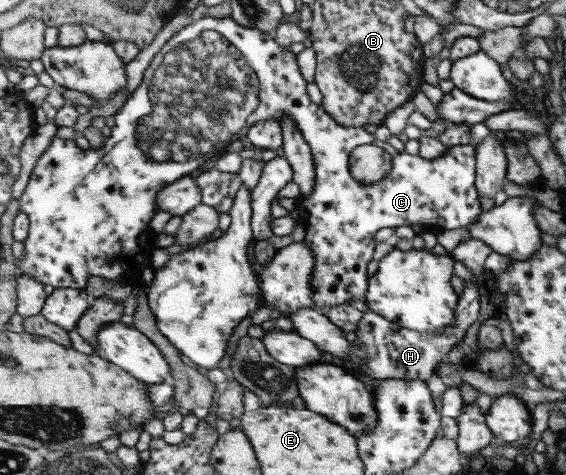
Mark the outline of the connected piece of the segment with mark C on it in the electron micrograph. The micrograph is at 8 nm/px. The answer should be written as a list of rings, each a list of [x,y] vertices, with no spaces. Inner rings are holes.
[[[206,16],[198,19],[191,25],[186,26],[177,32],[160,50],[160,54],[156,55],[150,68],[146,72],[146,76],[142,85],[131,95],[126,105],[120,110],[120,115],[116,116],[115,125],[112,128],[111,136],[105,140],[105,145],[102,148],[90,148],[84,150],[78,146],[77,141],[73,139],[56,138],[53,139],[50,148],[40,157],[33,173],[31,174],[28,186],[24,195],[19,199],[20,211],[25,212],[30,219],[31,227],[28,238],[24,242],[24,256],[21,260],[16,261],[19,269],[18,271],[31,274],[37,278],[43,285],[49,284],[54,289],[75,288],[84,289],[84,284],[88,282],[88,276],[103,276],[110,280],[133,282],[136,287],[148,287],[148,284],[143,280],[143,268],[150,265],[150,258],[148,254],[158,250],[154,244],[155,234],[150,230],[148,224],[154,218],[154,214],[159,210],[159,194],[160,190],[167,189],[168,186],[179,181],[180,178],[187,177],[188,174],[196,172],[207,158],[220,158],[221,154],[228,154],[228,150],[232,150],[232,142],[236,139],[249,138],[249,131],[256,122],[266,120],[276,120],[282,122],[284,118],[292,118],[296,122],[296,126],[300,128],[302,136],[308,141],[308,144],[313,150],[313,155],[316,163],[316,190],[306,196],[306,198],[297,198],[296,209],[299,211],[299,221],[304,224],[306,230],[304,241],[308,246],[311,246],[312,252],[315,254],[315,273],[311,278],[311,289],[315,294],[315,306],[319,308],[331,308],[333,306],[343,305],[345,302],[351,300],[365,301],[366,293],[369,289],[369,281],[371,276],[368,276],[368,264],[374,258],[374,248],[376,248],[376,234],[382,228],[398,228],[398,226],[410,226],[417,231],[430,231],[436,233],[438,230],[454,230],[454,228],[463,229],[465,226],[474,225],[479,221],[479,216],[482,211],[482,204],[480,204],[480,196],[477,181],[477,147],[471,144],[453,146],[449,148],[442,156],[435,159],[422,158],[422,156],[412,155],[407,149],[398,151],[389,141],[378,140],[374,134],[366,132],[364,128],[348,128],[341,126],[336,120],[326,112],[326,109],[321,105],[314,104],[310,100],[308,94],[308,82],[304,80],[302,72],[298,70],[298,62],[296,62],[296,54],[292,50],[284,49],[279,45],[279,42],[274,37],[274,34],[262,32],[256,27],[248,28],[236,22],[232,17],[230,18],[214,18],[213,16]],[[360,145],[376,145],[384,148],[393,156],[392,172],[383,178],[380,182],[359,182],[358,178],[351,173],[351,154],[352,151]]]

